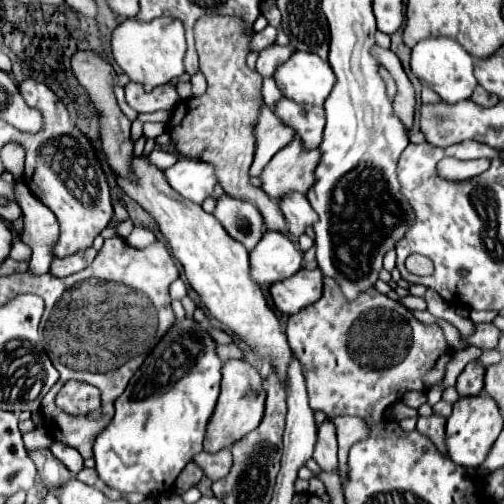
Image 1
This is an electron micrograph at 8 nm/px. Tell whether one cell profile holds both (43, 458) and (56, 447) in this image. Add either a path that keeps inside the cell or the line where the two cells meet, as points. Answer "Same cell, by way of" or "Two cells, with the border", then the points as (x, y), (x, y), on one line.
Two cells, with the border (50, 449), (51, 453), (69, 469), (72, 476)

